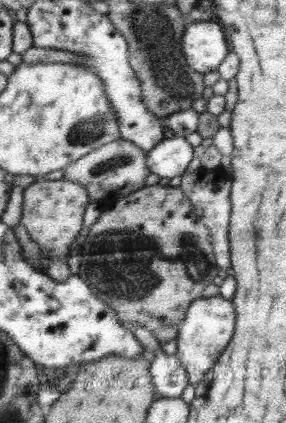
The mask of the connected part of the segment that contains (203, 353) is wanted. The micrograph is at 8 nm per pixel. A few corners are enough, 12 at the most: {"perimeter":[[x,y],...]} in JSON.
{"perimeter":[[232,300],[188,307],[177,353],[189,384],[204,380],[235,336]]}

